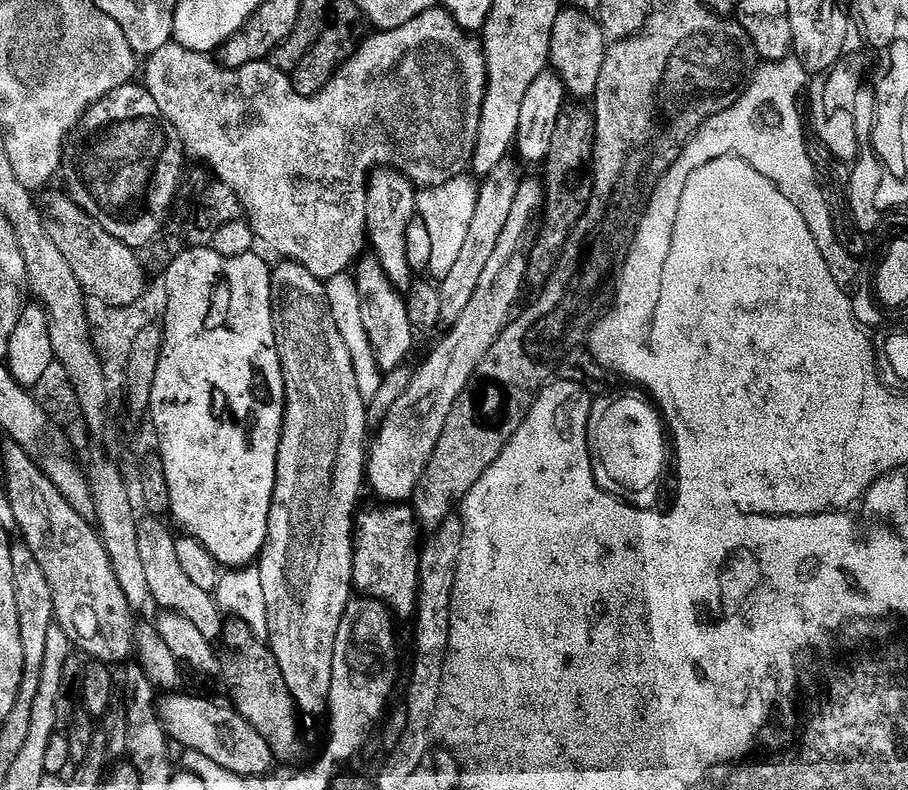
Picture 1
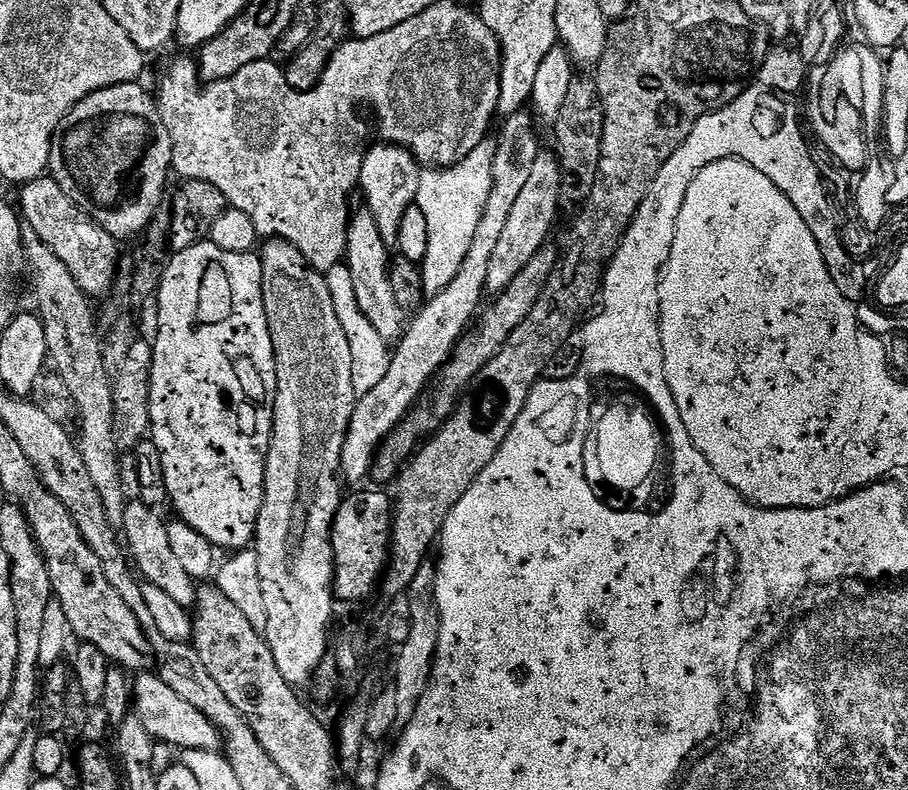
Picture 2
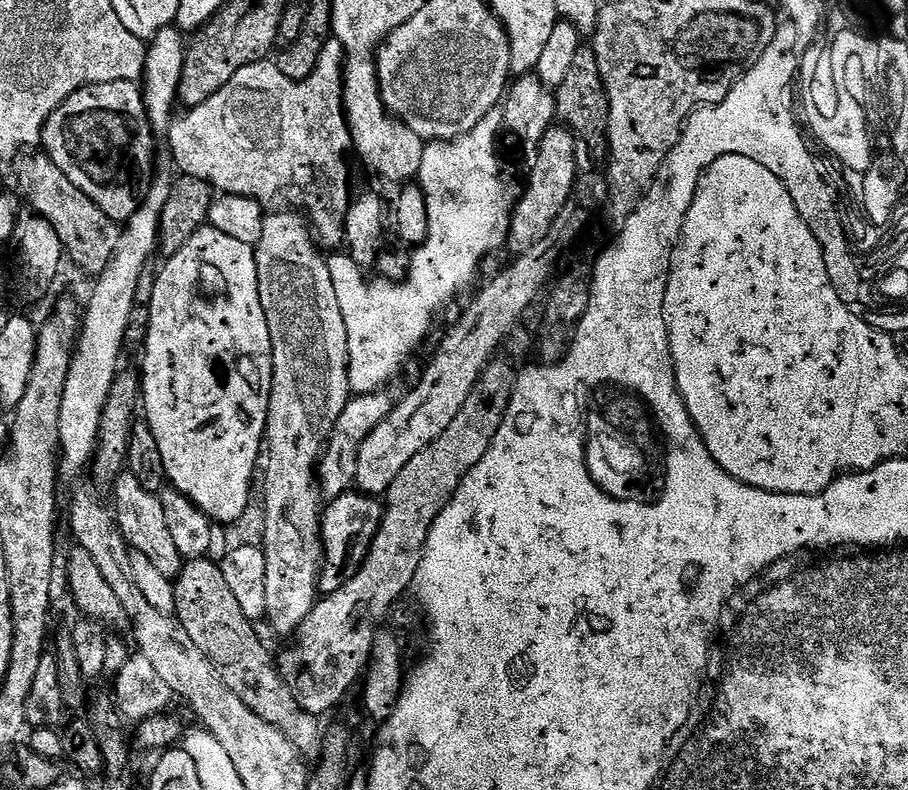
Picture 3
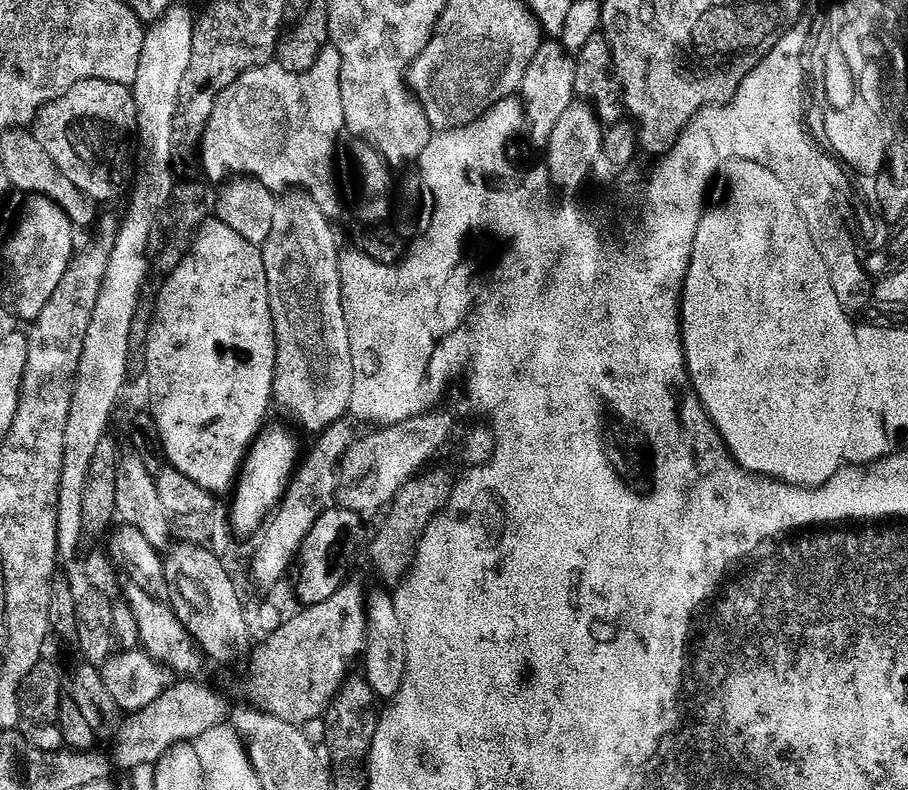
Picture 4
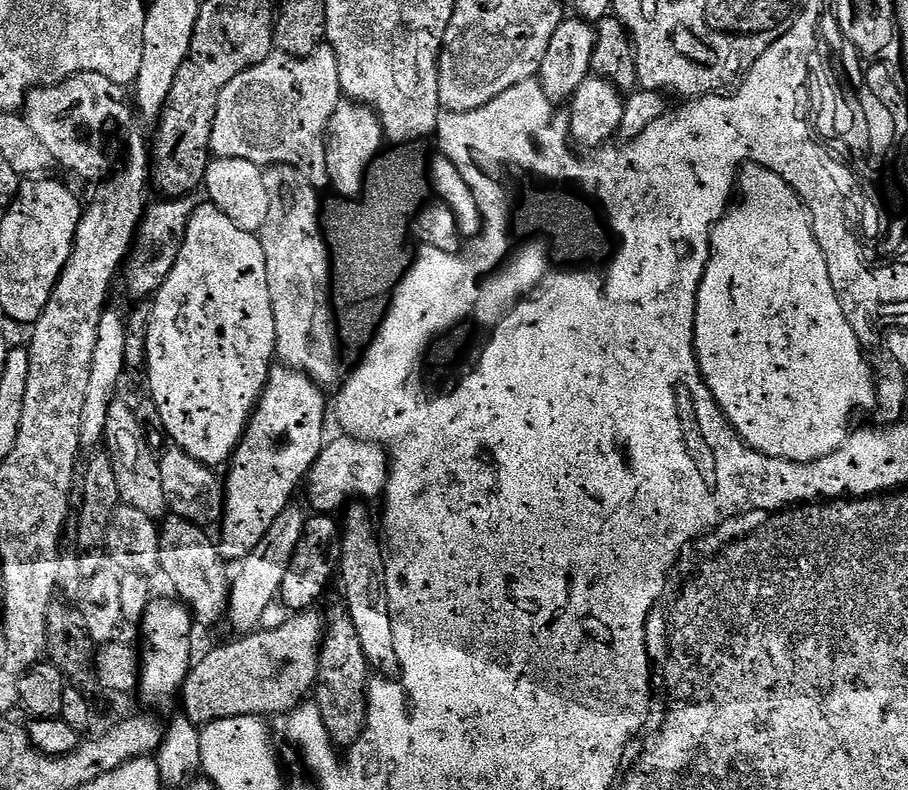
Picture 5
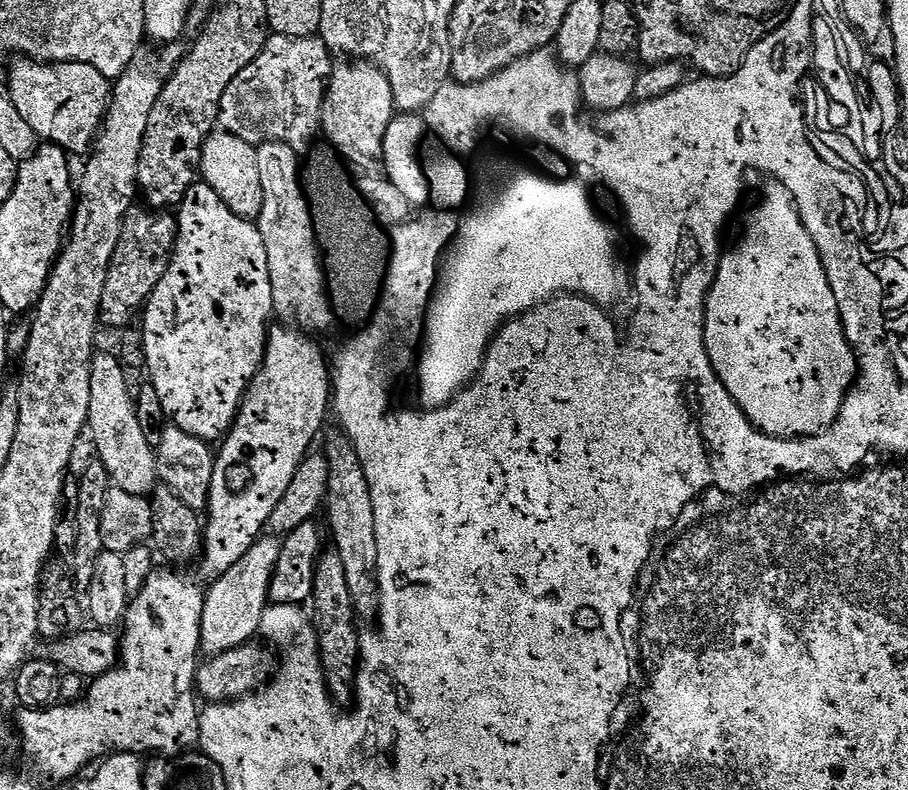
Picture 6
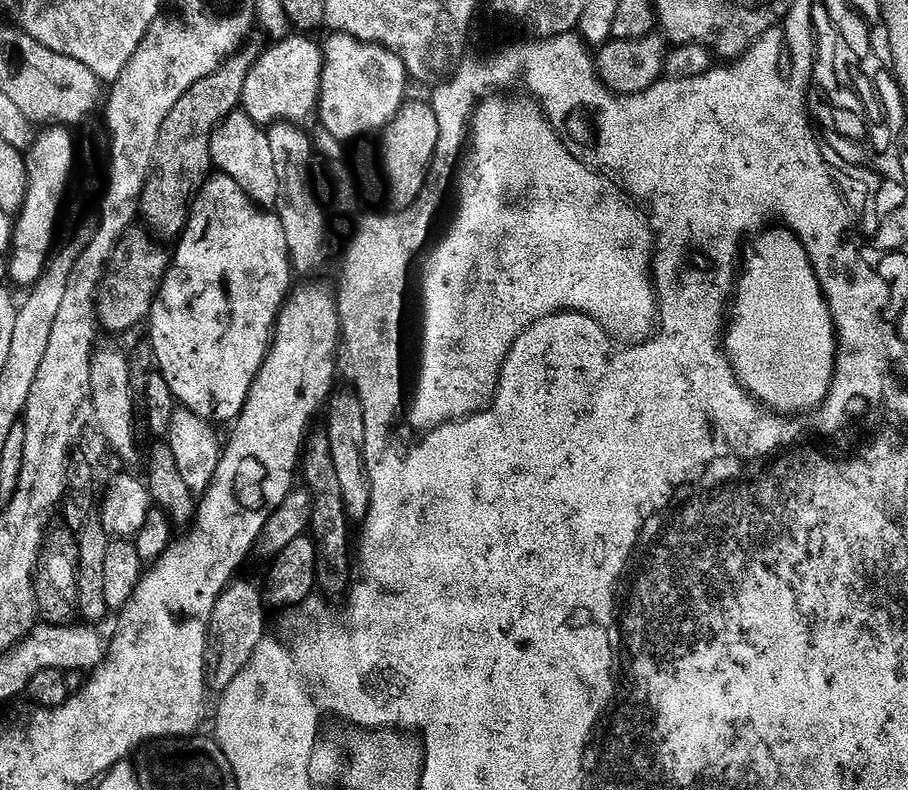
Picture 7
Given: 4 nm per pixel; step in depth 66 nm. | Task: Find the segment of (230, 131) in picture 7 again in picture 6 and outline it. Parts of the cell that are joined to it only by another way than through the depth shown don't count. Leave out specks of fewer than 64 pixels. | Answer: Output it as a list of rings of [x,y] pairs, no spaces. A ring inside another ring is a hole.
[[[217,131],[204,145],[204,158],[200,163],[201,177],[222,198],[236,216],[257,219],[265,206],[265,186],[257,149],[232,132]]]

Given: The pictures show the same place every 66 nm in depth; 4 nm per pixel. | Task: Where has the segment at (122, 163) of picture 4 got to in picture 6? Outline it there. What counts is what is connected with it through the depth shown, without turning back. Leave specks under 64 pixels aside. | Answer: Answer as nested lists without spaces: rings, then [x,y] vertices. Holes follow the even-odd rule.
[[[31,58],[11,61],[6,85],[18,114],[30,122],[41,141],[64,148],[69,154],[95,145],[112,102],[113,85],[89,64],[45,64]]]

